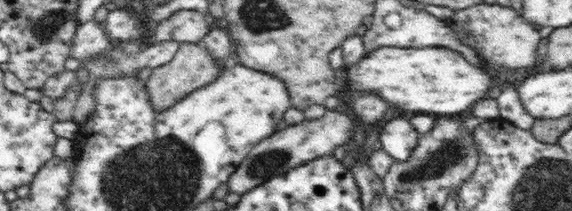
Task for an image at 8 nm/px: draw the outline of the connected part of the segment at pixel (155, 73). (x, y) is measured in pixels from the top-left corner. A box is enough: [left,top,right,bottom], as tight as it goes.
[145,43,226,112]

